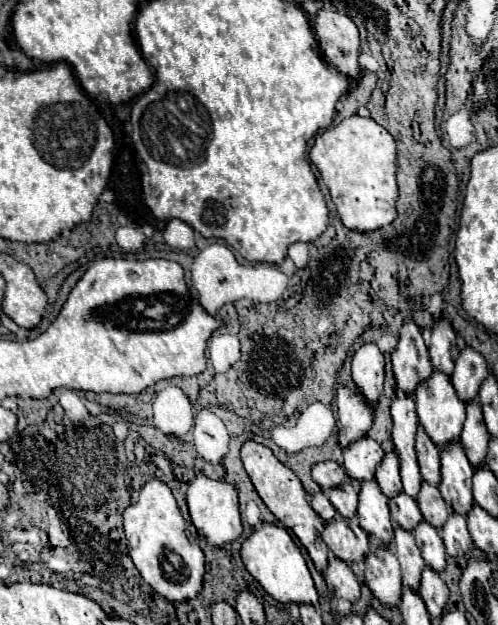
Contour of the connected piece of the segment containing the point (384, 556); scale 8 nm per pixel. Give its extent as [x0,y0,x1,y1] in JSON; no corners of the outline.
[365,546,401,606]

